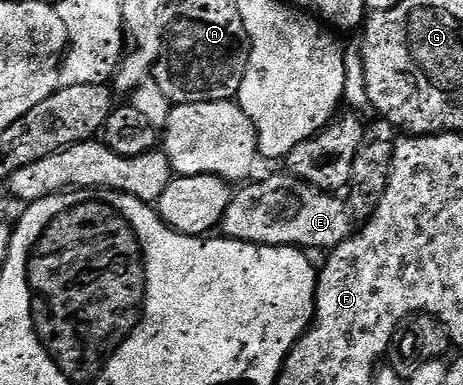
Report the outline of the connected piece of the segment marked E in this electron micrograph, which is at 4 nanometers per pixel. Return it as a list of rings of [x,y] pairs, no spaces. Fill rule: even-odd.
[[[285,171],[263,181],[251,180],[231,196],[220,226],[221,236],[253,245],[293,245],[303,251],[335,249],[352,236],[356,221],[349,204],[333,192],[318,189]],[[251,184],[251,185],[250,185]],[[355,224],[355,225],[354,225]]]

